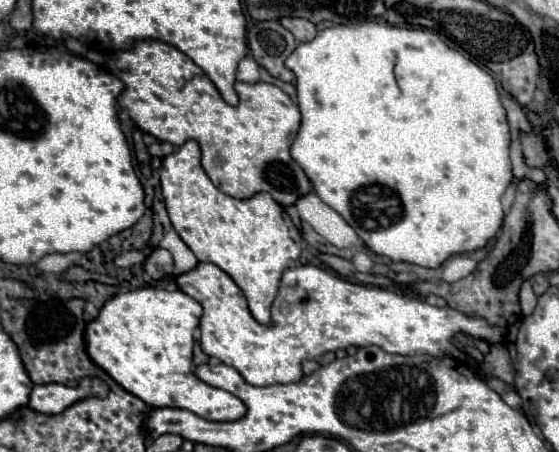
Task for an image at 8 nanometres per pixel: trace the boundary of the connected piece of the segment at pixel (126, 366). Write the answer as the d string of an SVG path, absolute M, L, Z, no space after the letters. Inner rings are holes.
M143 287L137 291L127 291L111 297L101 309L99 315L87 323L85 329L85 347L91 361L107 371L125 391L143 399L151 407L177 407L187 409L207 421L235 421L245 415L245 405L241 399L229 391L211 387L195 377L191 371L193 365L193 331L199 325L203 307L181 291L165 291Z

